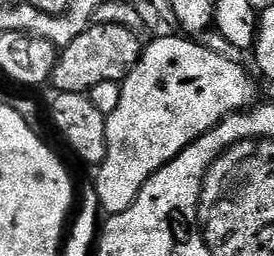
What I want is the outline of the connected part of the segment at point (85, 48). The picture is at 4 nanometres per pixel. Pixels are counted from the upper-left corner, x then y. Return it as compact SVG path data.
M94 22L66 47L60 48L57 64L48 81L50 88L57 93L89 92L102 81L121 83L135 69L143 50L142 36L129 27Z

